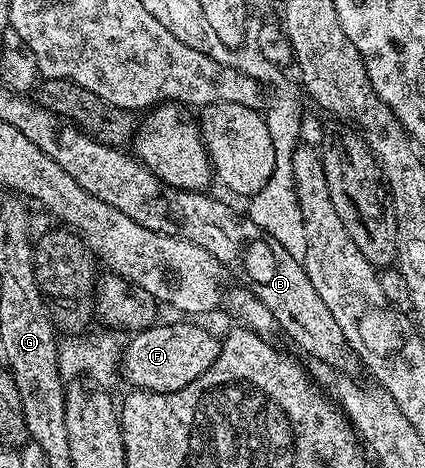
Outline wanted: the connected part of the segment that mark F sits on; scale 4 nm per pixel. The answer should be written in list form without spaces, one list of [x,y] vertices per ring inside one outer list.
[[[156,322],[149,328],[140,328],[134,333],[135,336],[130,341],[126,341],[123,358],[121,361],[122,379],[127,379],[131,383],[130,387],[135,390],[145,392],[172,392],[181,390],[181,386],[189,386],[193,378],[205,374],[213,362],[217,362],[219,353],[220,337],[214,336],[207,328],[202,328],[199,324],[162,324]]]

